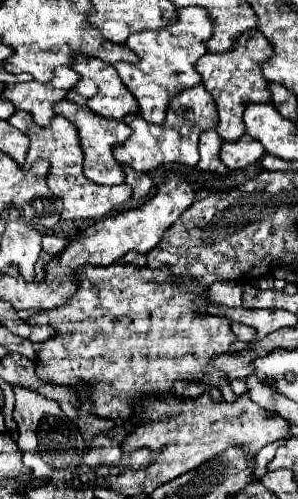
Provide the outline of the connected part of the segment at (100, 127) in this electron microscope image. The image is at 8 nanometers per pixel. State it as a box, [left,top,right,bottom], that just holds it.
[55,99,131,185]

